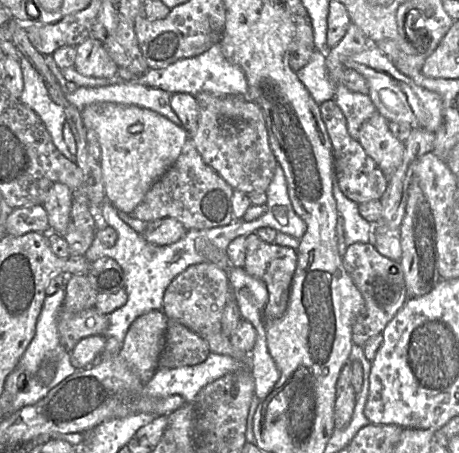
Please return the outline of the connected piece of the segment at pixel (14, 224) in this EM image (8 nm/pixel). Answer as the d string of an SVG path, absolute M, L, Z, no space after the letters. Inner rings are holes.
M42 204L14 208L6 219L7 235L15 237L29 232L48 233L50 231L48 215Z

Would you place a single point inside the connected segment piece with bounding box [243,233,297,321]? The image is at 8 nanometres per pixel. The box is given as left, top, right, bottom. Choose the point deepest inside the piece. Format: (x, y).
(275, 265)

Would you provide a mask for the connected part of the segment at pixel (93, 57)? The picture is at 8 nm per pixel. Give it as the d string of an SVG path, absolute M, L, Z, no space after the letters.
M90 36L77 45L74 68L82 75L95 78L117 78L118 66L102 42Z

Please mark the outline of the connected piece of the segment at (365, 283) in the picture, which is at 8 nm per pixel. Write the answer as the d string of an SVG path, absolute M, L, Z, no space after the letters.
M370 243L349 245L342 260L345 270L364 299L364 310L352 325L352 342L362 347L372 336L383 332L409 296L400 262L381 255Z

